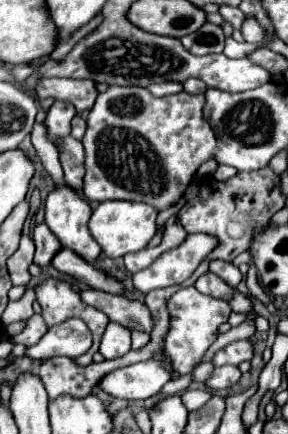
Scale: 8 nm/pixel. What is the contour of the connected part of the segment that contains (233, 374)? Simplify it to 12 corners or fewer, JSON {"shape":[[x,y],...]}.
{"shape":[[234,365],[214,369],[206,381],[210,389],[226,389],[240,379]]}

